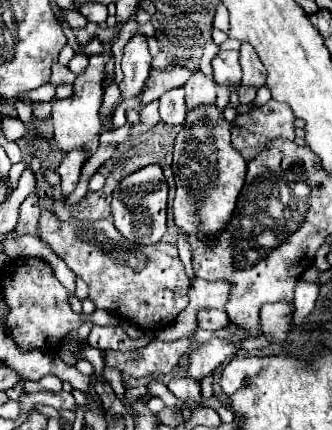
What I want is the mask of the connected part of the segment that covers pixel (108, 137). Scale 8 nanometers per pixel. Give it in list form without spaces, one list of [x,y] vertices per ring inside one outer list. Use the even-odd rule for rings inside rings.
[[[125,124],[122,127],[114,131],[103,132],[100,135],[99,143],[108,141],[109,143],[124,143],[127,140],[127,136],[129,136],[129,132],[131,132],[131,124]],[[129,128],[129,130],[127,130]],[[127,134],[127,136],[125,136]]]

